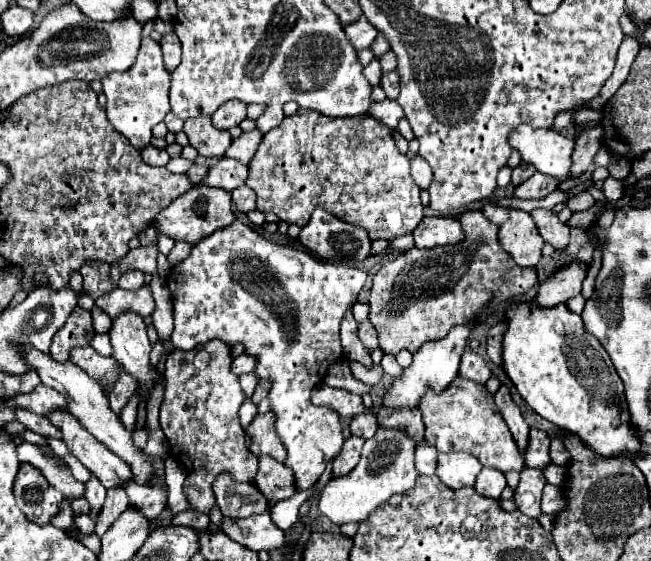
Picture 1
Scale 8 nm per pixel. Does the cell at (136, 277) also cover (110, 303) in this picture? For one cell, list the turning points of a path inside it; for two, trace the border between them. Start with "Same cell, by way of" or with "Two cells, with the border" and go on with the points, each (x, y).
Two cells, with the border (116, 286), (125, 290), (135, 291), (139, 288), (142, 288), (145, 285)

